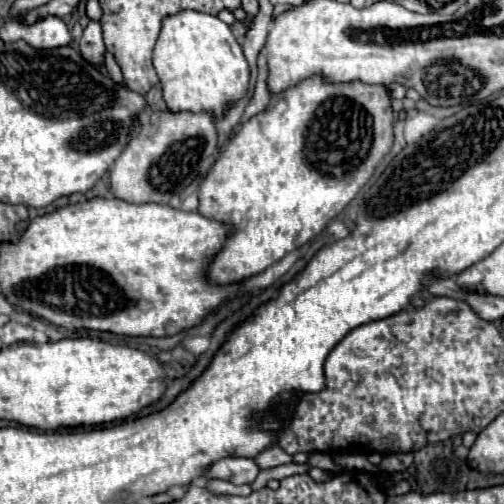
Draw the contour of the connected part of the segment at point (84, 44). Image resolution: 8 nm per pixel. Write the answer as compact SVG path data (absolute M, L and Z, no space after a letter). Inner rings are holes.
M89 21L89 25L83 31L79 47L81 47L81 55L87 61L91 61L95 65L103 63L105 45L103 45L103 37L101 37L101 25L97 21Z

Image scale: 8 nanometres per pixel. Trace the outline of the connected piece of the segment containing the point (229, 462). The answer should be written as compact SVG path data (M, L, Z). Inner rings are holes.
M225 457L225 459L221 459L209 467L207 477L209 479L227 479L235 485L241 485L241 483L253 483L259 471L261 469L255 463L255 459Z

